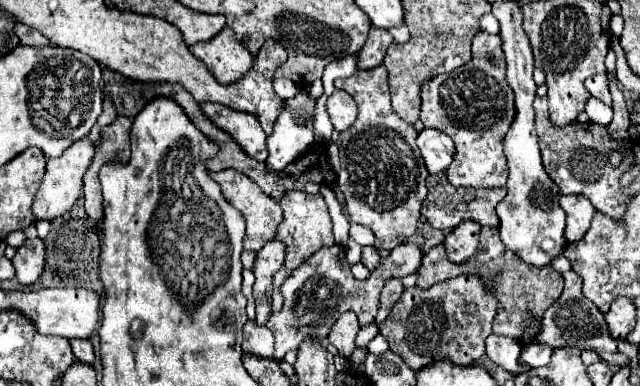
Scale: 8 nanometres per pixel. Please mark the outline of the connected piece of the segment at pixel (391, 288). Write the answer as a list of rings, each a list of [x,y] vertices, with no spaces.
[[[387,279],[385,281],[385,285],[381,289],[381,305],[379,305],[379,311],[377,311],[377,317],[375,317],[377,323],[381,323],[389,315],[391,307],[397,303],[401,293],[403,293],[401,279]]]

